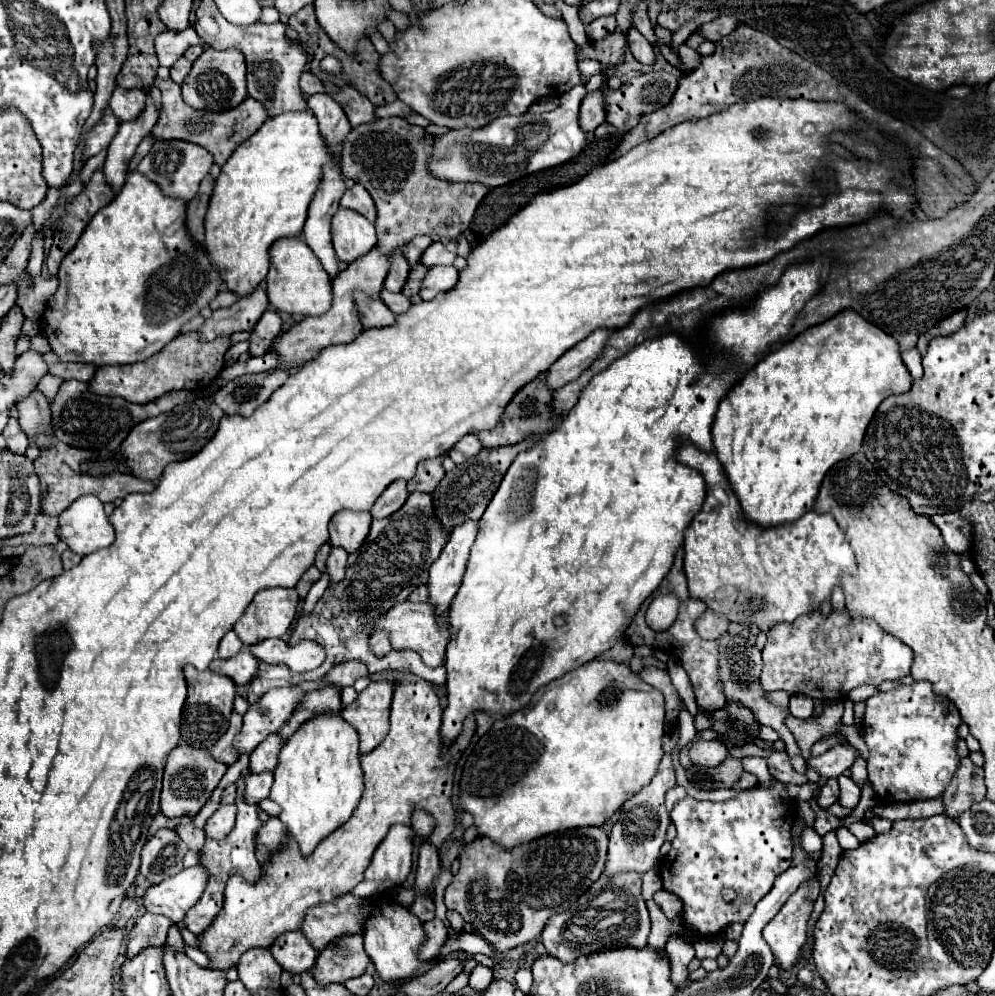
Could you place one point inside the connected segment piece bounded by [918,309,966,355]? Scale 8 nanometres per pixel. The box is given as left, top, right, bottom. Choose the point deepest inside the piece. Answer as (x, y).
(956, 320)

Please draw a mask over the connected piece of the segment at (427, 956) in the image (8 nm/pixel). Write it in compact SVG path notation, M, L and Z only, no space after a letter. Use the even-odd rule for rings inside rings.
M434 917L432 921L424 923L424 933L426 933L426 939L424 939L424 943L422 943L420 951L418 951L418 959L432 961L438 955L442 943L446 941L446 927L444 927L444 923L440 919Z

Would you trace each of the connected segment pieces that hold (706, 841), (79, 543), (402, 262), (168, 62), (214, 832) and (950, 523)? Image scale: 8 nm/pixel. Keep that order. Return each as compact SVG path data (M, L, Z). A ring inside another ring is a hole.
M772 779L768 787L756 785L754 789L746 789L722 803L698 801L686 797L674 805L674 809L670 811L670 819L678 835L672 841L670 853L662 857L660 863L662 883L666 891L676 893L684 901L682 917L700 935L716 935L732 921L746 923L758 899L762 899L762 895L766 895L766 891L770 891L770 887L774 885L774 877L792 867L792 825L796 819L796 805L788 795L786 785L776 779ZM724 887L738 891L738 899L734 903L722 901L720 891Z
M82 495L76 499L60 517L58 517L58 537L66 541L70 551L78 555L90 555L98 549L110 547L114 543L114 529L108 523L108 517L104 513L102 501L98 501L94 495Z
M394 255L394 257L390 257L390 269L388 269L384 287L386 287L388 291L400 293L402 287L404 287L404 283L406 283L408 273L410 273L410 265L408 265L408 261L406 261L404 255Z
M188 27L184 31L172 31L172 29L162 31L162 35L158 35L158 39L156 39L156 55L158 55L160 65L172 67L174 61L178 57L182 57L182 53L192 45L202 45L204 49L208 49L208 45L202 43L202 39L198 37L198 33L192 27Z
M220 805L214 815L206 821L204 833L208 839L224 839L236 821L236 805Z
M946 513L946 515L934 515L932 521L936 523L936 527L942 531L946 545L956 551L956 553L964 553L970 547L972 541L972 529L968 525L968 521L960 515L960 513Z

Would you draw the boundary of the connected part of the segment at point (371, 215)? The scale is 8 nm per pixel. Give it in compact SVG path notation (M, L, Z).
M354 185L352 189L348 189L340 201L340 207L348 207L358 211L360 215L364 215L368 221L376 219L376 207L374 201L370 199L370 193L362 187L362 185Z

